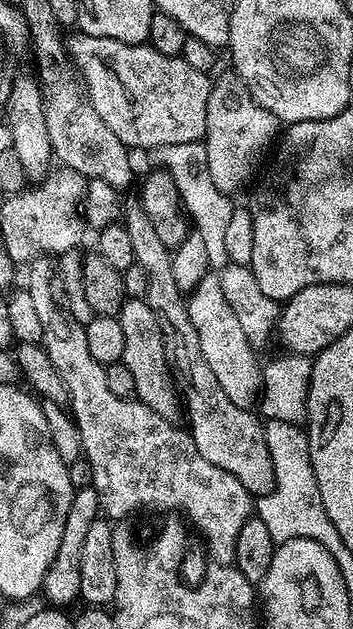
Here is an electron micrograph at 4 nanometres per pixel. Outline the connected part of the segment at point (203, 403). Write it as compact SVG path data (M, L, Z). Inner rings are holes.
M138 205L126 208L125 226L130 244L133 245L135 263L141 265L141 269L145 269L145 277L149 277L147 304L149 309L153 309L161 325L161 337L165 341L165 361L185 404L185 423L187 419L186 426L191 440L197 445L197 453L201 453L205 461L217 465L217 469L233 473L233 477L237 477L237 481L245 485L251 496L268 495L275 488L275 474L273 457L269 457L269 445L265 445L263 423L254 410L246 411L233 405L233 401L225 397L217 377L213 377L213 369L205 365L205 353L201 353L197 329L193 329L189 321L187 300L173 282L172 248L166 247L158 239L149 217L145 217L143 208Z

